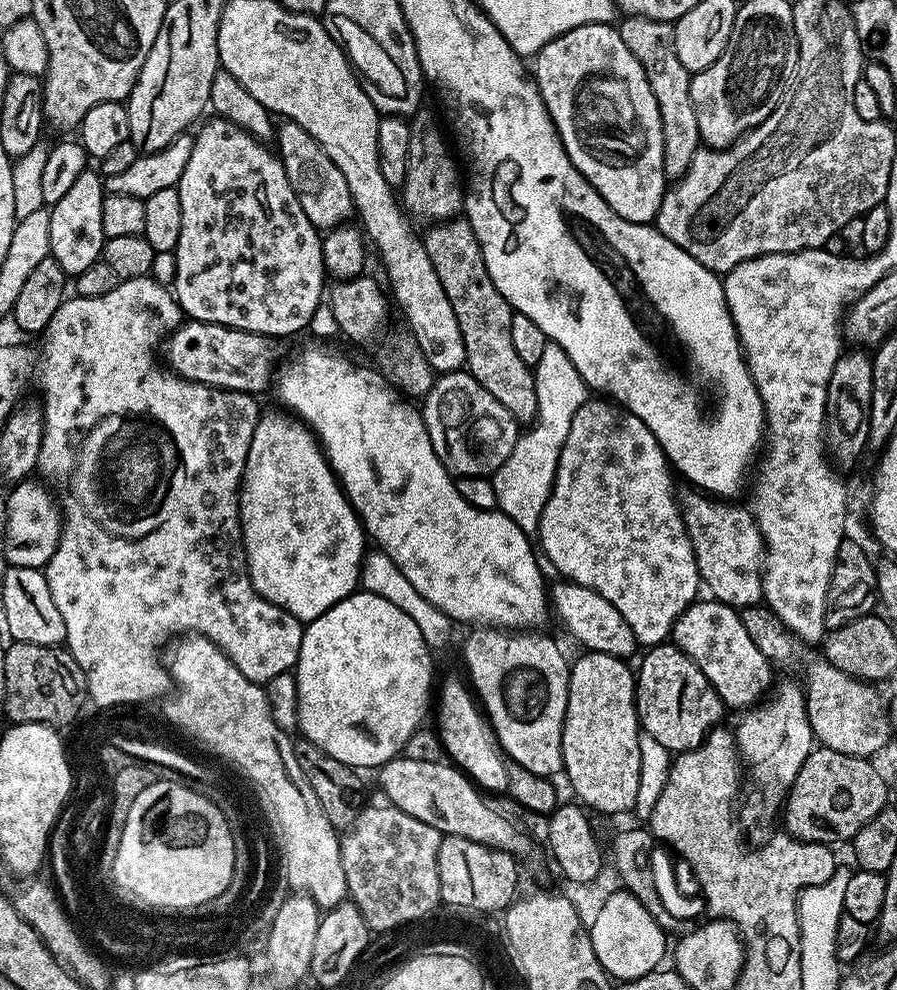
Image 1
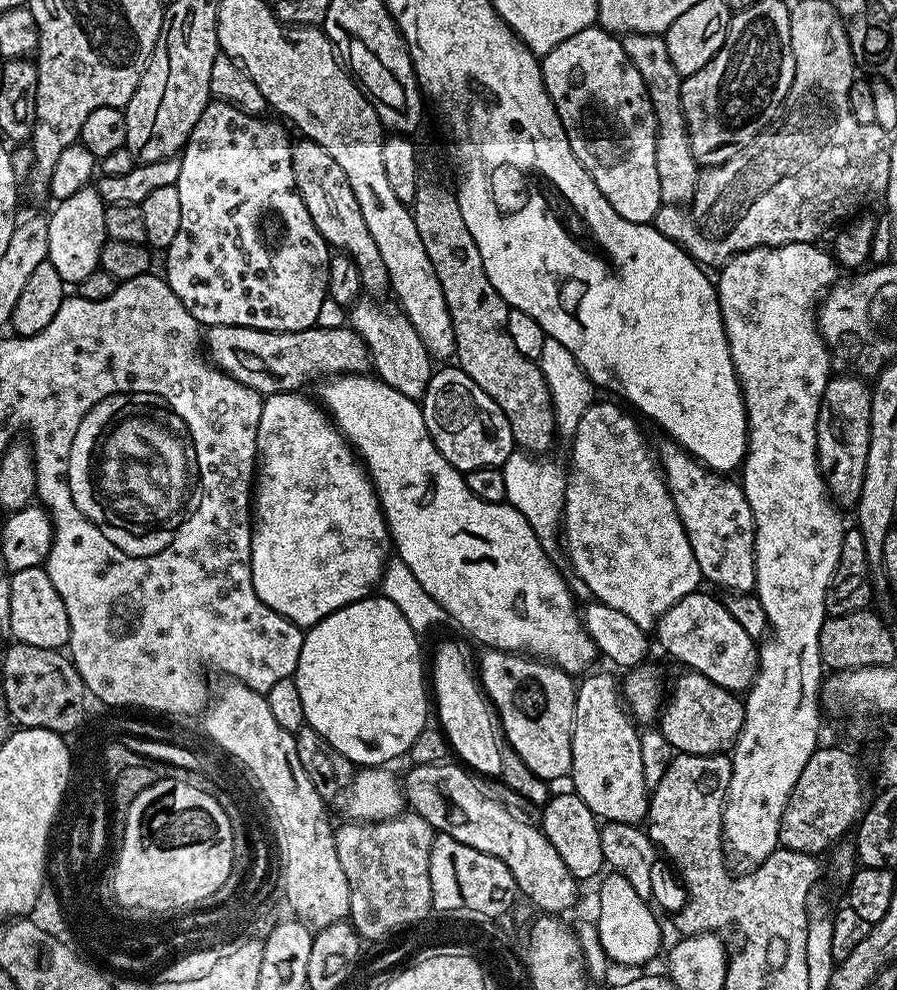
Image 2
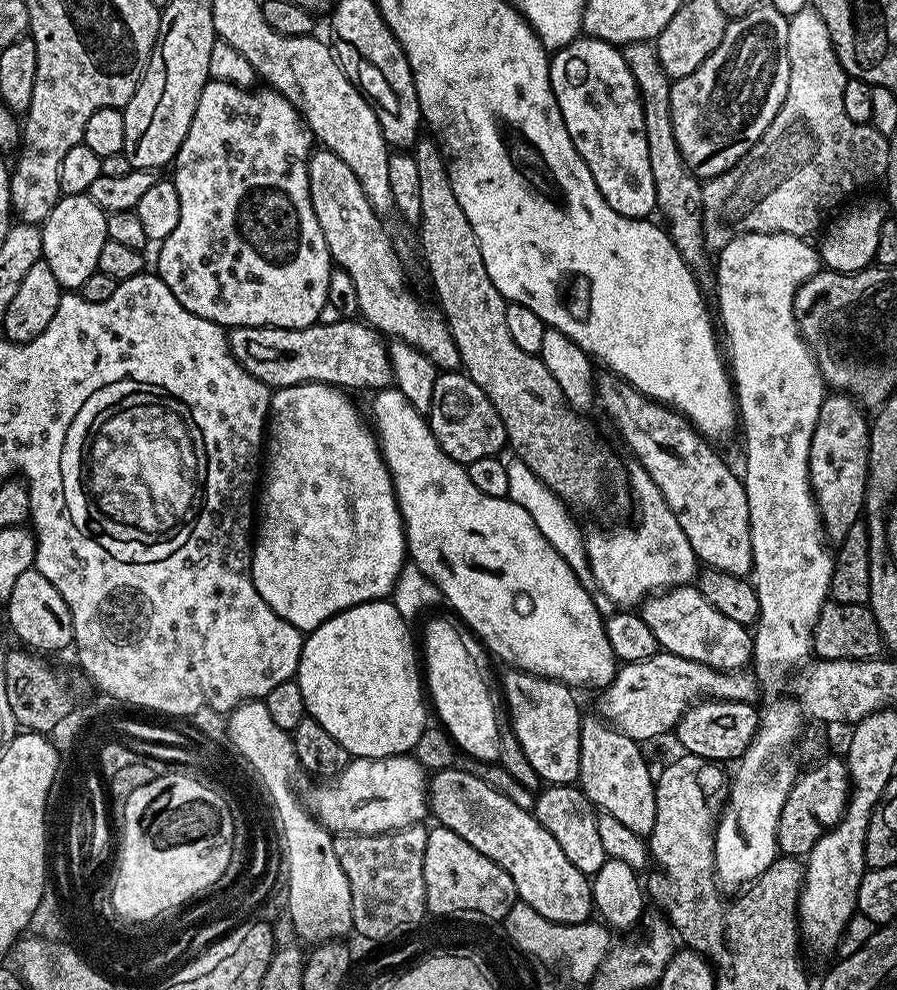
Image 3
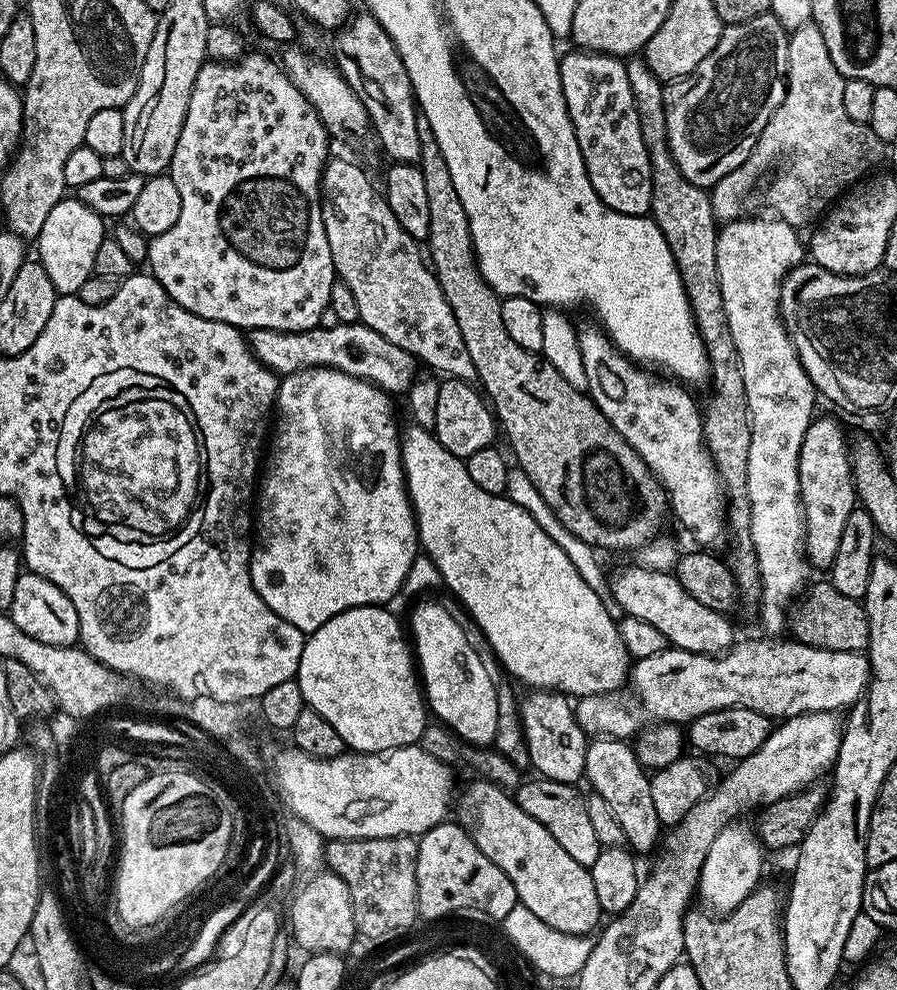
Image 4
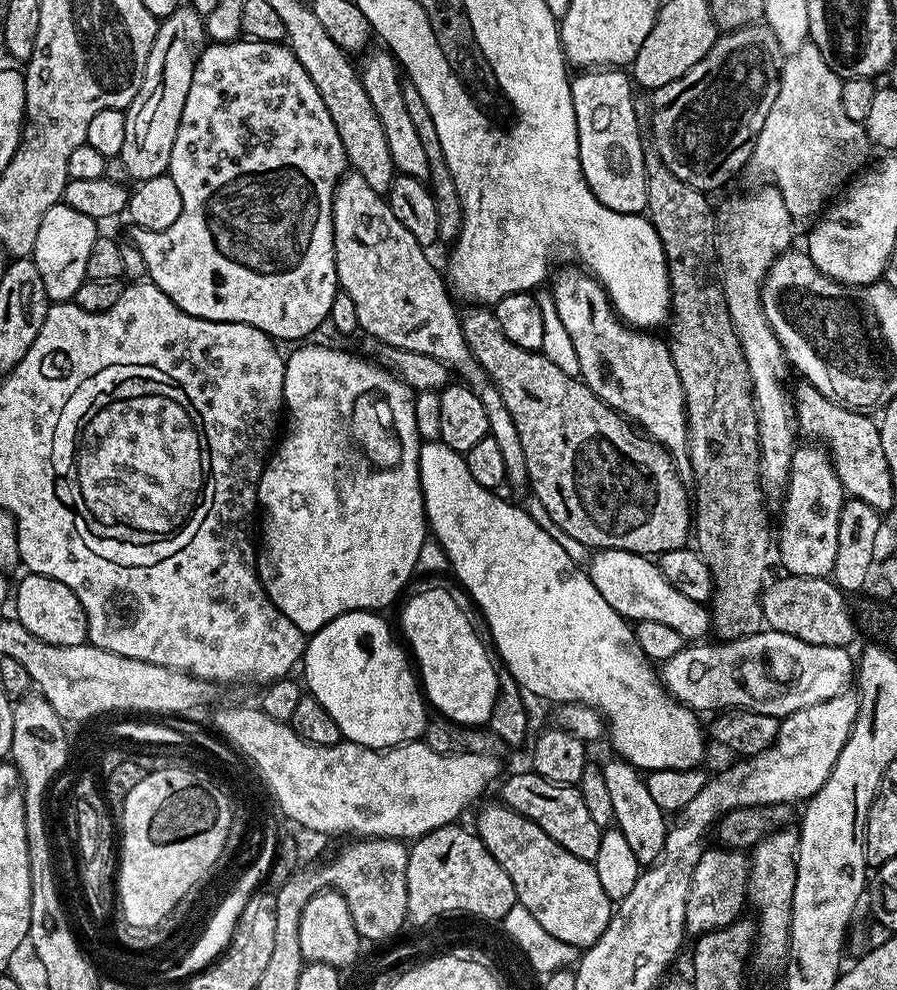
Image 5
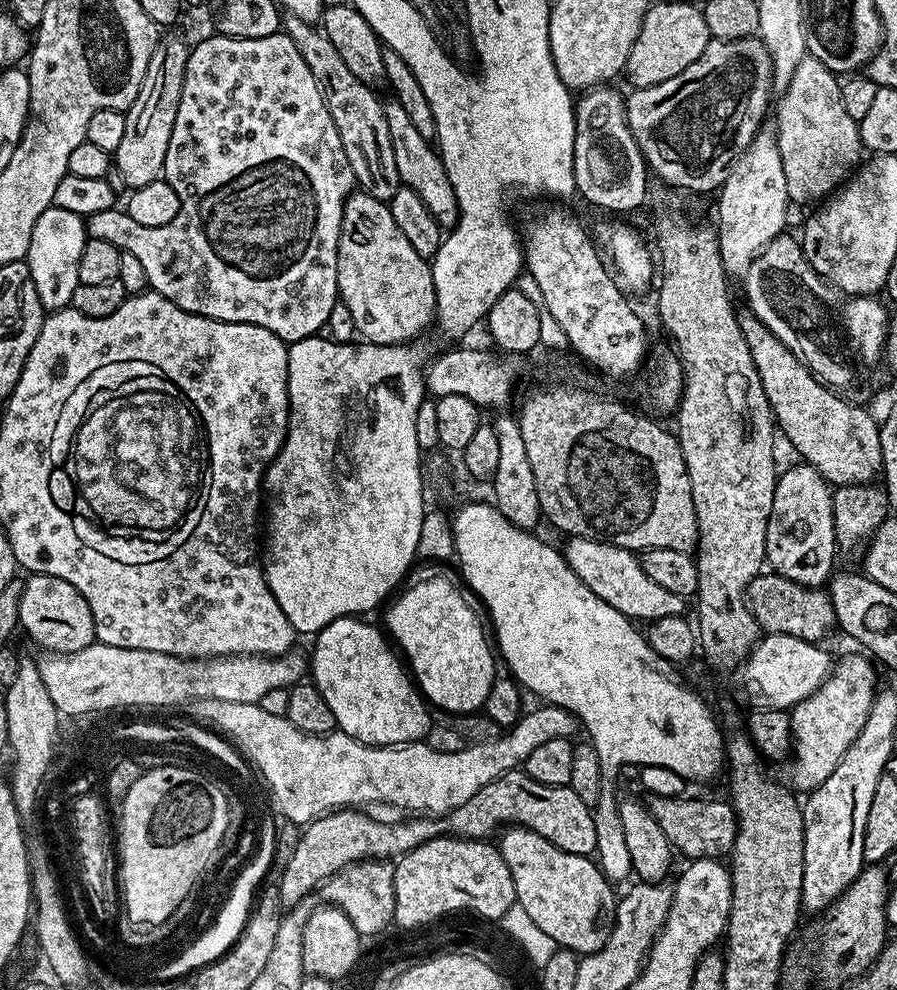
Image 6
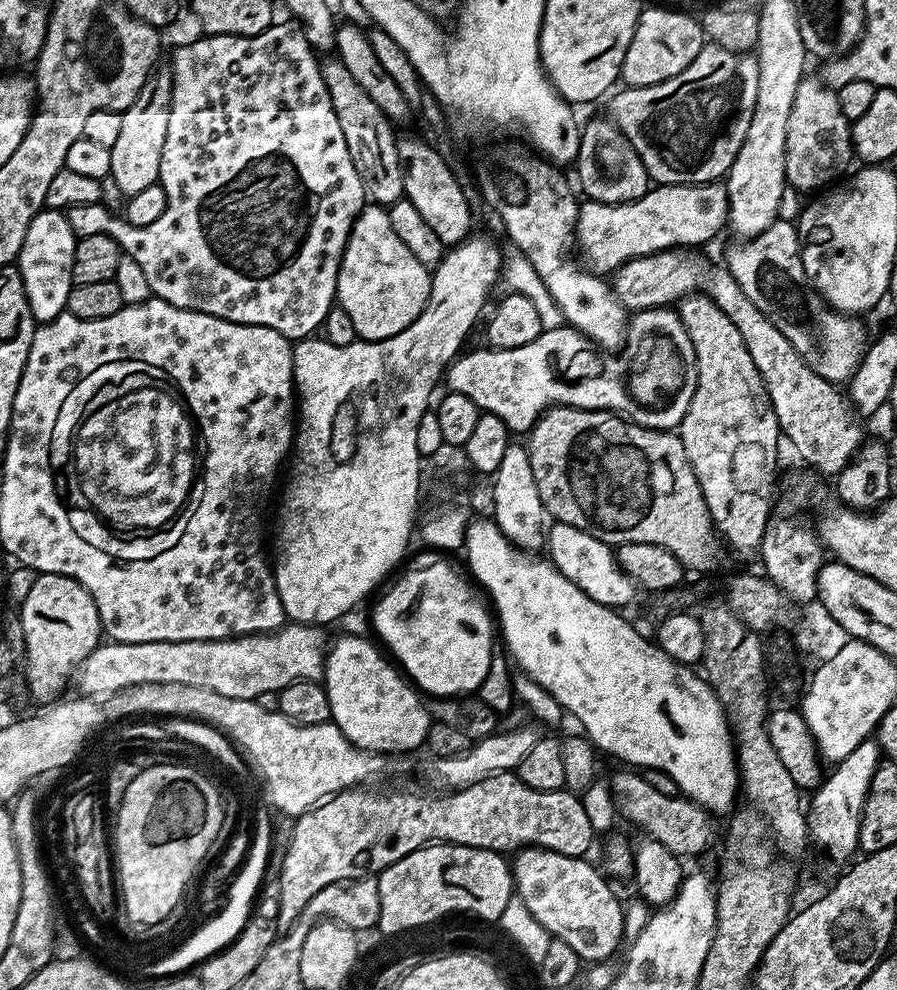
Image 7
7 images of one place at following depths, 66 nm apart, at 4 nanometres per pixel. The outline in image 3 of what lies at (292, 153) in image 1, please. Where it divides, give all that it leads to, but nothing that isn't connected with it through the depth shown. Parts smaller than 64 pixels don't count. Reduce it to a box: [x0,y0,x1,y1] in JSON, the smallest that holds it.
[308,150,459,369]

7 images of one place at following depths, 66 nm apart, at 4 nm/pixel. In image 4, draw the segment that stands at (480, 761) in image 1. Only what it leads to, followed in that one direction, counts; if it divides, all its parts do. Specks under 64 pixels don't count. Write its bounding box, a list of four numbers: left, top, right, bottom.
[410,598,498,745]

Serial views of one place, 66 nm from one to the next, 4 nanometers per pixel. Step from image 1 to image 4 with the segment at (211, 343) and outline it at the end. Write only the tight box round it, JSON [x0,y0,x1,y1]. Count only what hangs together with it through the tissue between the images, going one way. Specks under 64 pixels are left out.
[247,323,418,394]

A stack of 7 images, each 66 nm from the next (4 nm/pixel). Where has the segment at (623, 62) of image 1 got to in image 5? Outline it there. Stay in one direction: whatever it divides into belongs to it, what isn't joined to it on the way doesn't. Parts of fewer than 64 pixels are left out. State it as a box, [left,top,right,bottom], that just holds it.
[571,68,648,213]

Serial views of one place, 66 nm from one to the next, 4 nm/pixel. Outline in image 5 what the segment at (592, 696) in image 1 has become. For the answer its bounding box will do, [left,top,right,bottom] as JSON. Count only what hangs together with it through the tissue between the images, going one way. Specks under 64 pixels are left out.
[603,758,670,866]

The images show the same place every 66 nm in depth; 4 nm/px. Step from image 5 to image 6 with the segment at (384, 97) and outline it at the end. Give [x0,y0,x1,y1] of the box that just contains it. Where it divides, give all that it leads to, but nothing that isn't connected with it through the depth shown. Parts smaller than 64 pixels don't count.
[384,102,460,229]

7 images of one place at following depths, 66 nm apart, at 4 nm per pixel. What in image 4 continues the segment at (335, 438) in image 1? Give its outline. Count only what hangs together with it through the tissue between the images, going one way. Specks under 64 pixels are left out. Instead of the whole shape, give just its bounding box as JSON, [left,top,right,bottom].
[400,426,630,698]

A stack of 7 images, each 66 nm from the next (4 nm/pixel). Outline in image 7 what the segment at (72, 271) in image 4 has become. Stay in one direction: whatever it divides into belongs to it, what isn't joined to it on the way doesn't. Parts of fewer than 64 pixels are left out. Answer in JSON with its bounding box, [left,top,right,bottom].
[18,210,77,322]

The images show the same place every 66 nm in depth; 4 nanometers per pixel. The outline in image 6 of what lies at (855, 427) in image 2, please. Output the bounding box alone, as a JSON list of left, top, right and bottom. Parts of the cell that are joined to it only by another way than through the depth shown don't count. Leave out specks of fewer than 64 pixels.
[764,462,838,588]

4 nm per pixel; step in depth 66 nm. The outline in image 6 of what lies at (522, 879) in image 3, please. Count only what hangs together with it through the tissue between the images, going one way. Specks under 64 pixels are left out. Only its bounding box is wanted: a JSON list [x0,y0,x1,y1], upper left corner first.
[498,826,617,954]

